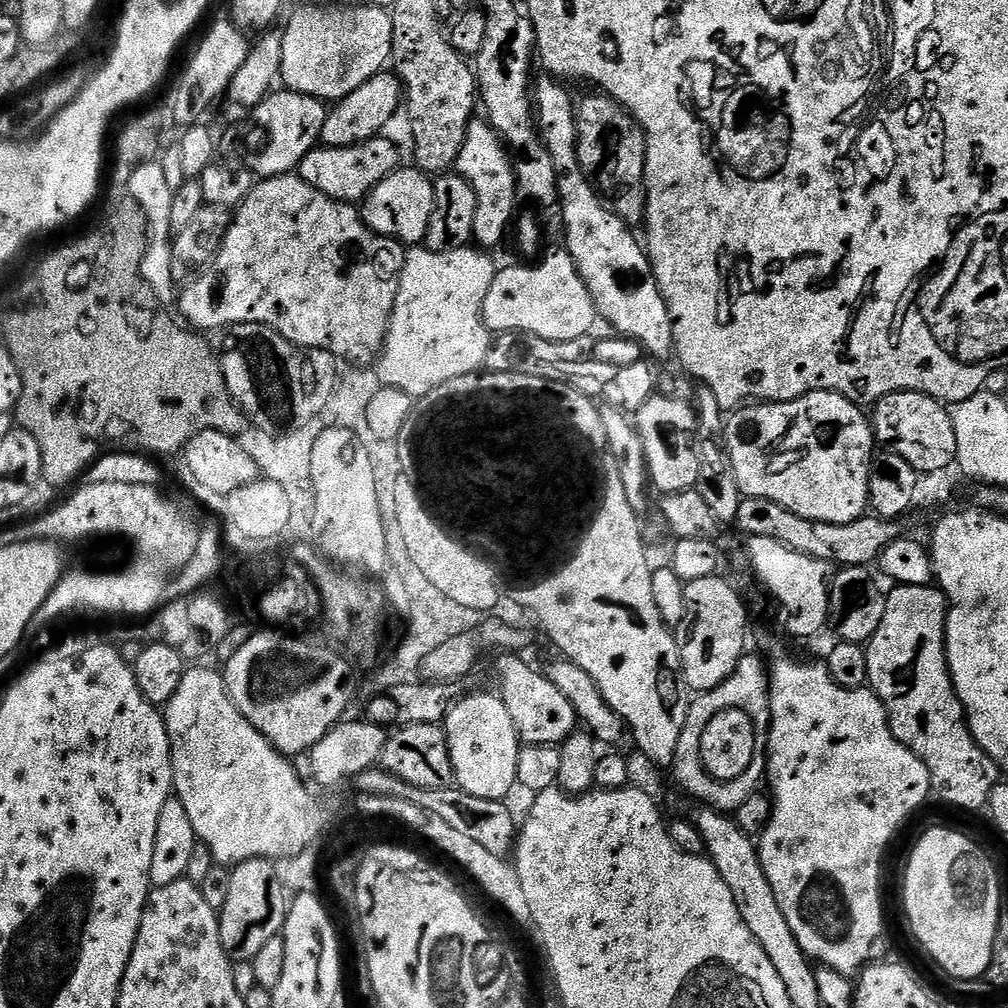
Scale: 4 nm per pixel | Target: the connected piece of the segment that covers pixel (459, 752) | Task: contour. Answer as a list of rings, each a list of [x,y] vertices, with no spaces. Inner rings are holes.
[[[488,692],[465,694],[452,705],[442,721],[448,733],[448,749],[455,787],[466,794],[491,800],[509,799],[512,787],[517,787],[518,754],[522,747],[520,736],[499,695]]]

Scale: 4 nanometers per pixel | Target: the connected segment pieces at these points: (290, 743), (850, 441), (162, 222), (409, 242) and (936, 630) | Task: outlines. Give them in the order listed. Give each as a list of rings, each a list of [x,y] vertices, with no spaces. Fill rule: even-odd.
[[[253,631],[252,637],[230,658],[222,668],[228,697],[236,709],[269,740],[282,755],[293,758],[303,752],[311,752],[316,743],[328,731],[345,719],[344,711],[352,704],[352,668],[354,664],[343,651],[335,652],[316,640],[304,636],[283,636],[283,631]]]
[[[811,392],[797,400],[773,404],[771,402],[756,402],[751,406],[741,407],[739,410],[731,413],[732,417],[726,420],[726,451],[732,469],[734,478],[738,478],[741,497],[764,498],[776,502],[778,506],[785,507],[786,510],[792,511],[799,518],[812,519],[814,522],[834,522],[835,524],[845,524],[854,522],[862,518],[869,511],[868,495],[870,494],[870,470],[874,459],[874,435],[873,421],[866,415],[865,409],[861,405],[855,404],[853,400],[847,400],[841,392]]]
[[[148,160],[139,163],[127,177],[128,183],[127,195],[134,199],[145,214],[147,214],[148,225],[151,234],[149,248],[143,256],[143,262],[140,269],[142,270],[143,280],[155,292],[161,307],[168,308],[175,303],[177,291],[174,290],[176,275],[172,266],[172,235],[173,230],[170,226],[171,207],[173,206],[174,191],[166,183],[163,166],[159,161],[148,162]]]
[[[401,166],[390,173],[378,186],[365,196],[360,208],[360,216],[368,228],[373,228],[378,234],[388,236],[391,240],[399,240],[405,246],[420,246],[424,244],[426,230],[430,226],[430,218],[434,214],[435,183],[429,173],[421,172],[415,166]]]
[[[895,585],[885,598],[885,614],[878,622],[872,639],[866,644],[868,649],[867,687],[888,711],[888,725],[898,738],[926,766],[932,783],[931,791],[936,792],[948,804],[956,808],[965,808],[968,812],[987,809],[988,799],[994,786],[1001,783],[1000,767],[982,750],[982,746],[972,737],[968,729],[968,717],[956,693],[952,681],[952,671],[948,668],[948,651],[944,645],[944,631],[948,621],[948,599],[939,587]]]

